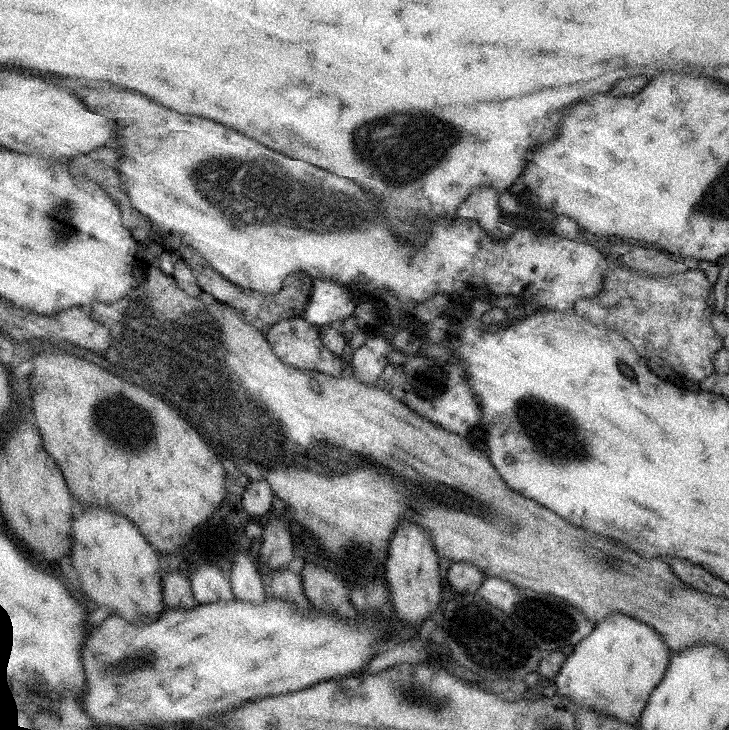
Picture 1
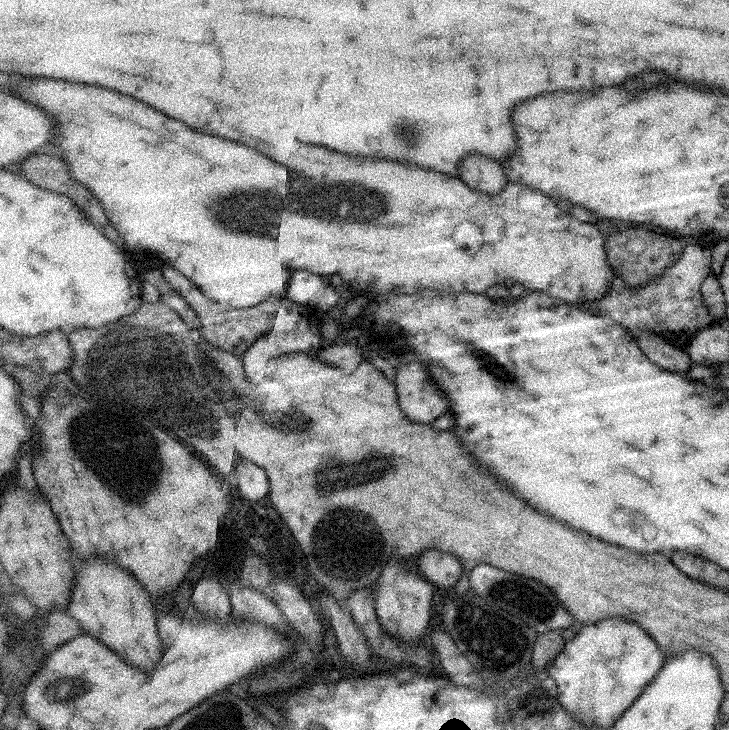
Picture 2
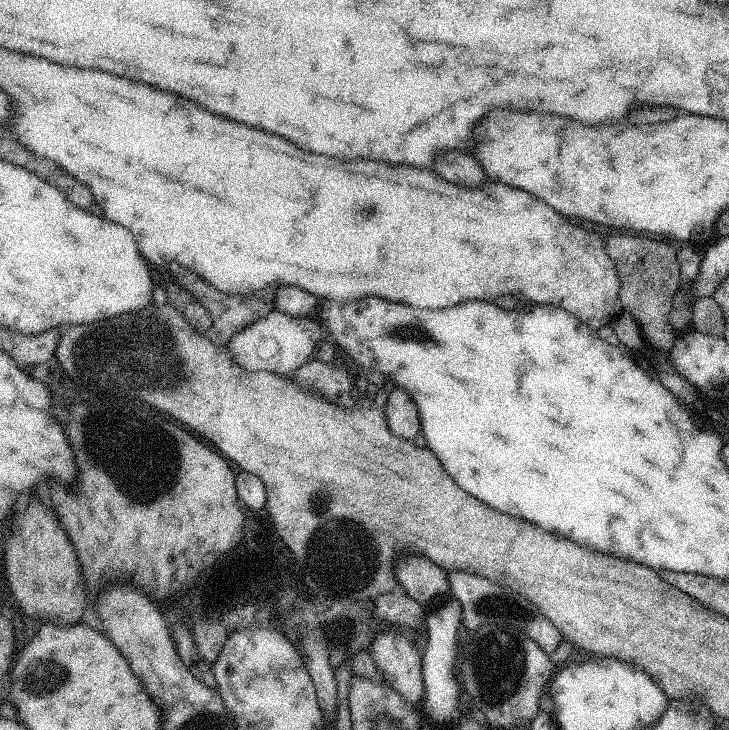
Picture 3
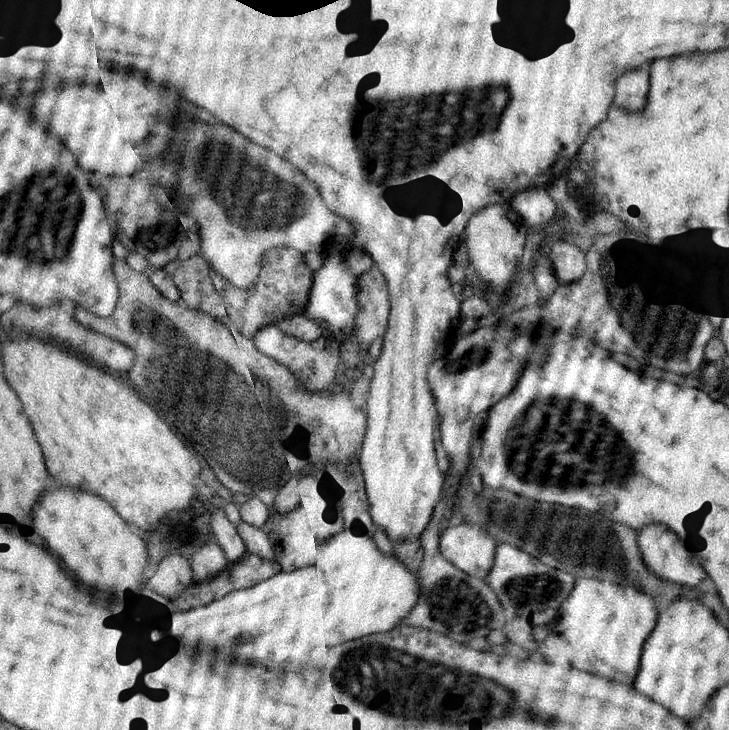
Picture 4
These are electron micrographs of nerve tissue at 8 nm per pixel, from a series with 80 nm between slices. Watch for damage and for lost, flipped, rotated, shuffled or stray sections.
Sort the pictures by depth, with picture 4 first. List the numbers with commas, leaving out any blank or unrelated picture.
4, 1, 2, 3

